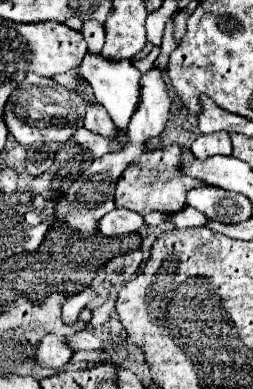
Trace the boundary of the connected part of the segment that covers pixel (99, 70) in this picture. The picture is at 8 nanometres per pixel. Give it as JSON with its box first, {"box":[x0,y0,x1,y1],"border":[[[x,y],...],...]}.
{"box":[79,54,141,132],"border":[[[89,54],[83,58],[81,66],[79,66],[83,78],[91,84],[97,102],[107,110],[107,114],[111,116],[111,120],[115,122],[115,126],[121,132],[127,132],[127,124],[131,120],[131,116],[137,110],[139,104],[139,94],[141,94],[141,72],[129,62],[129,60],[105,60],[101,54]]]}

